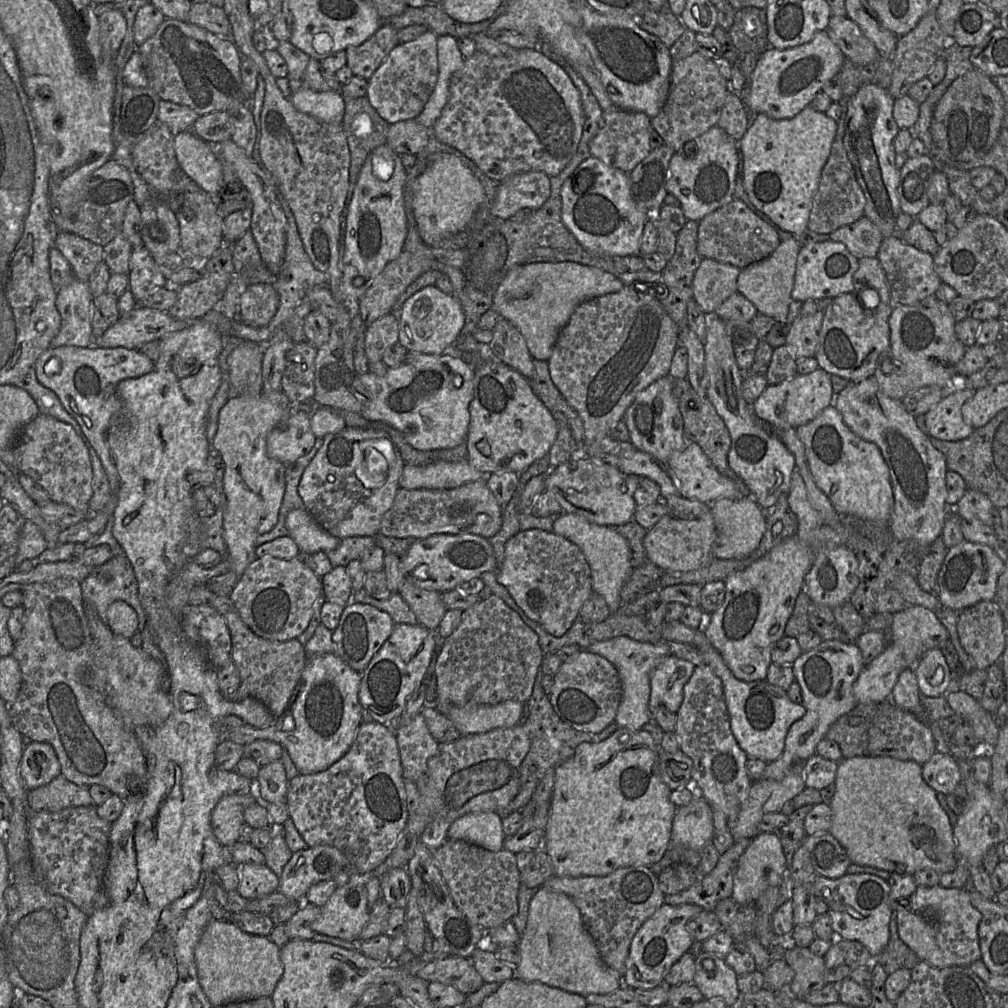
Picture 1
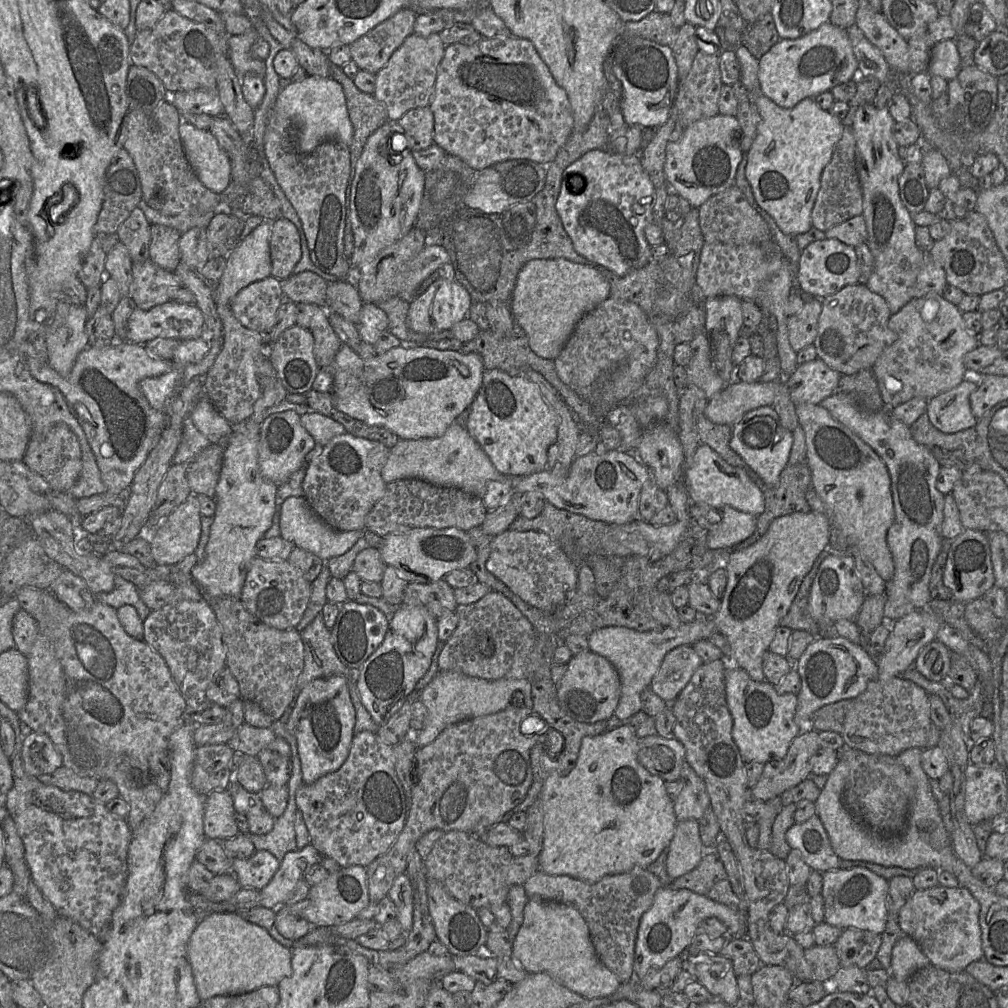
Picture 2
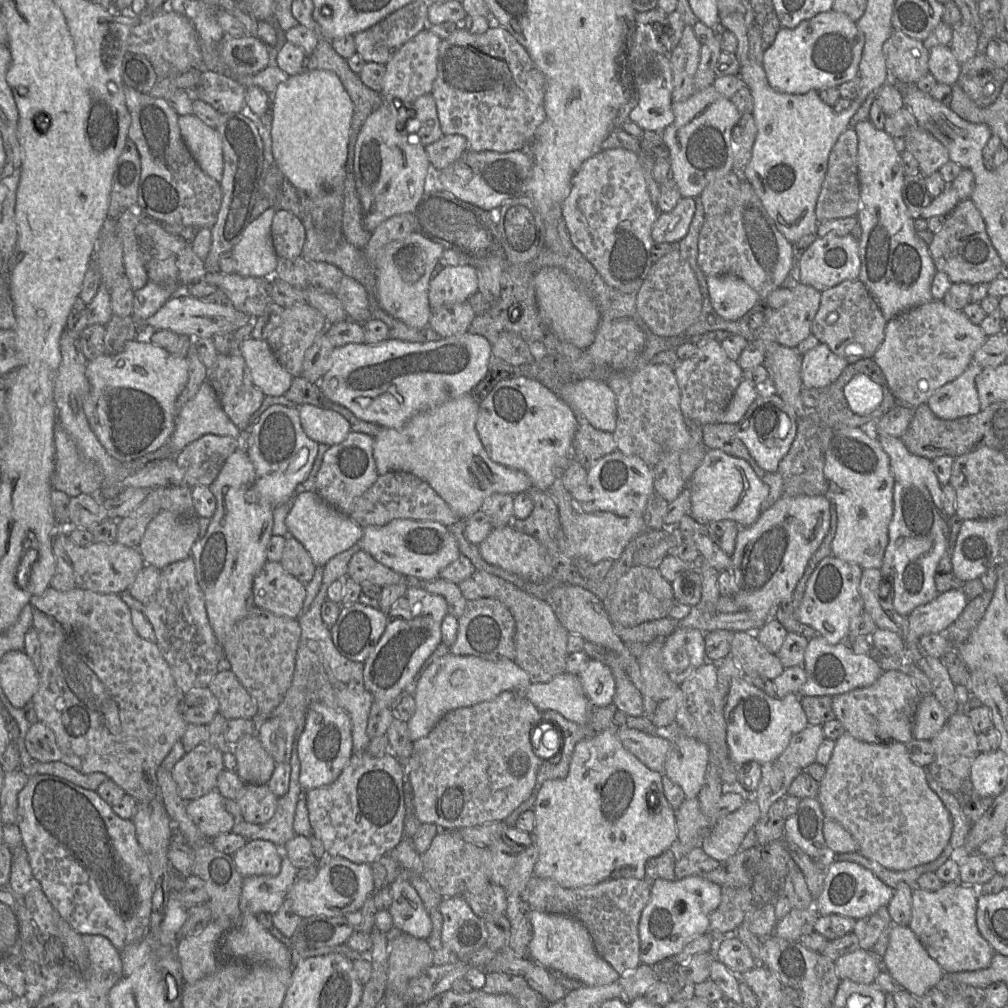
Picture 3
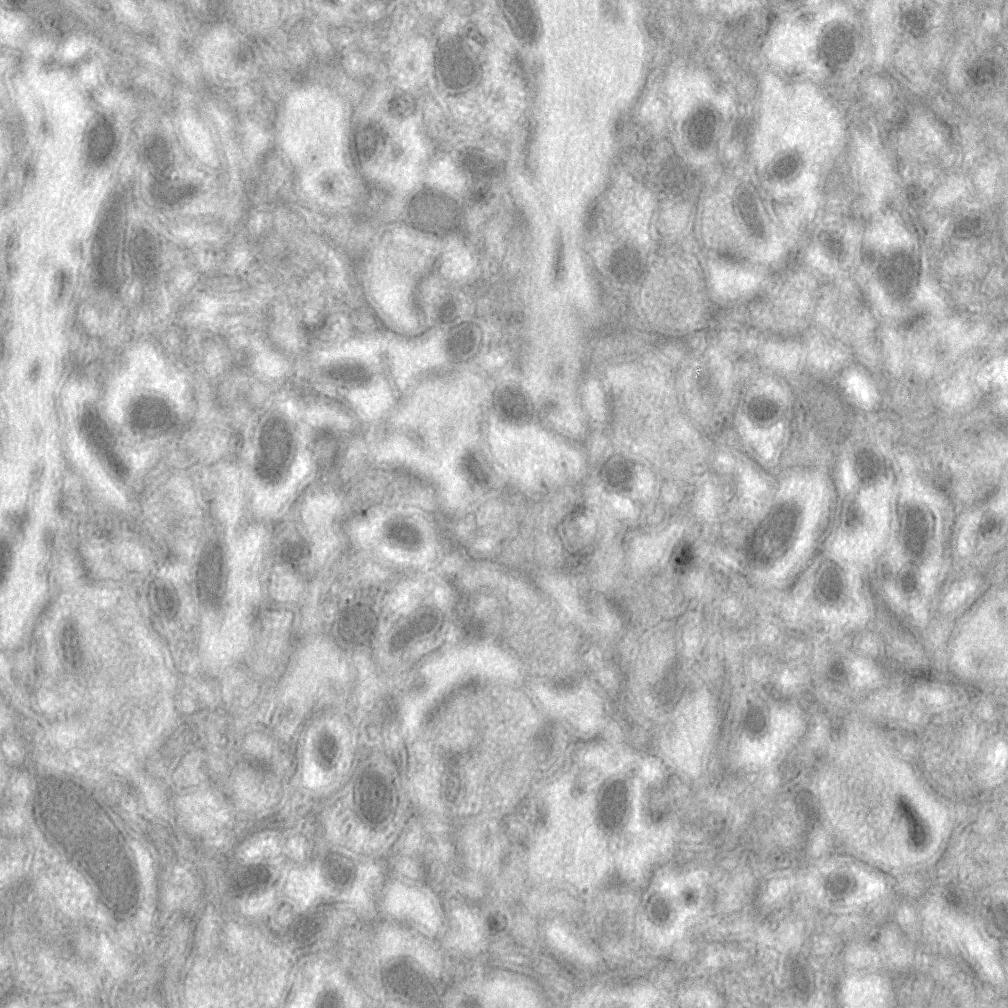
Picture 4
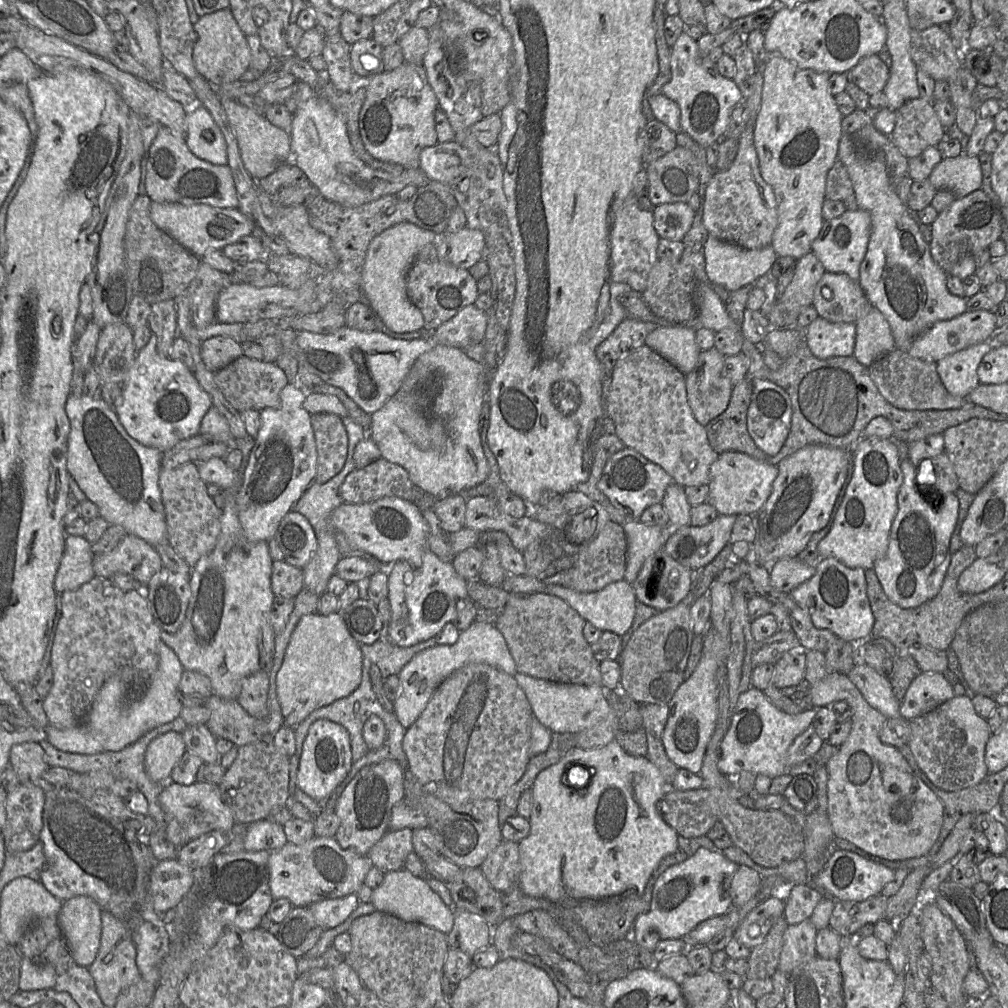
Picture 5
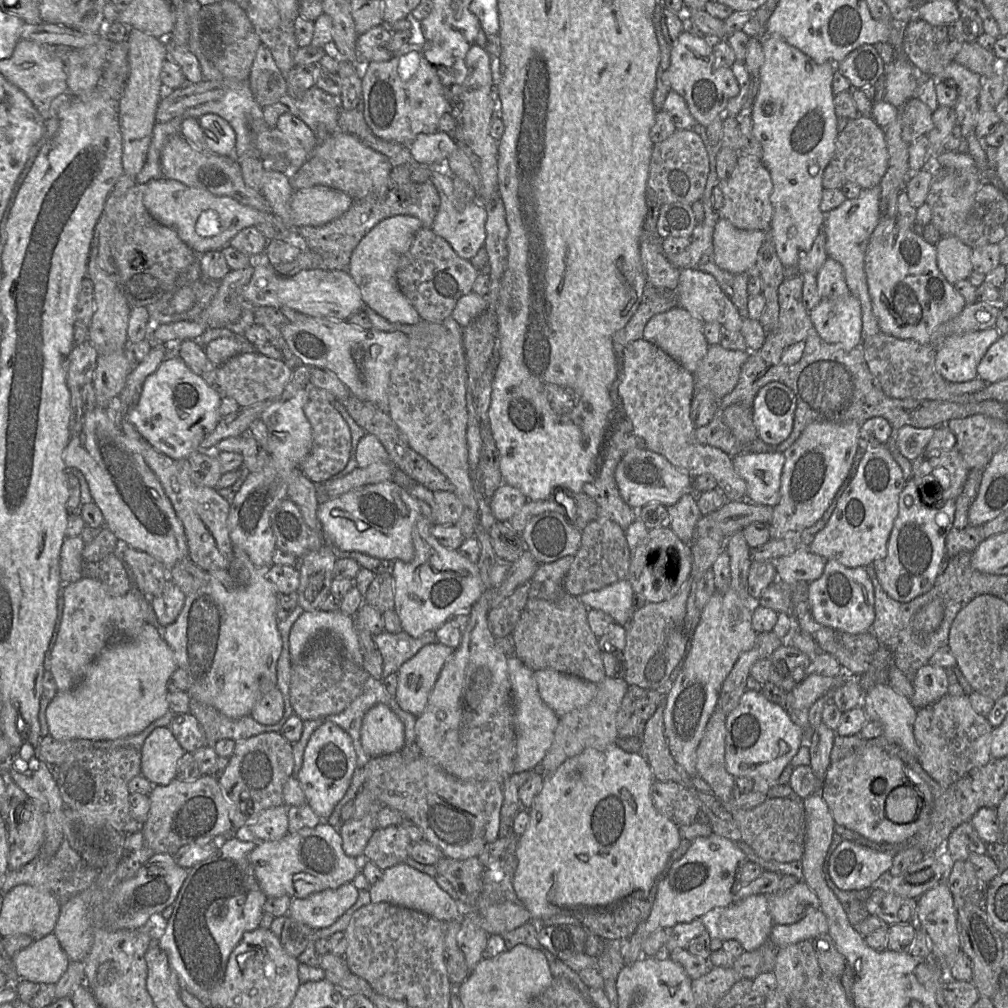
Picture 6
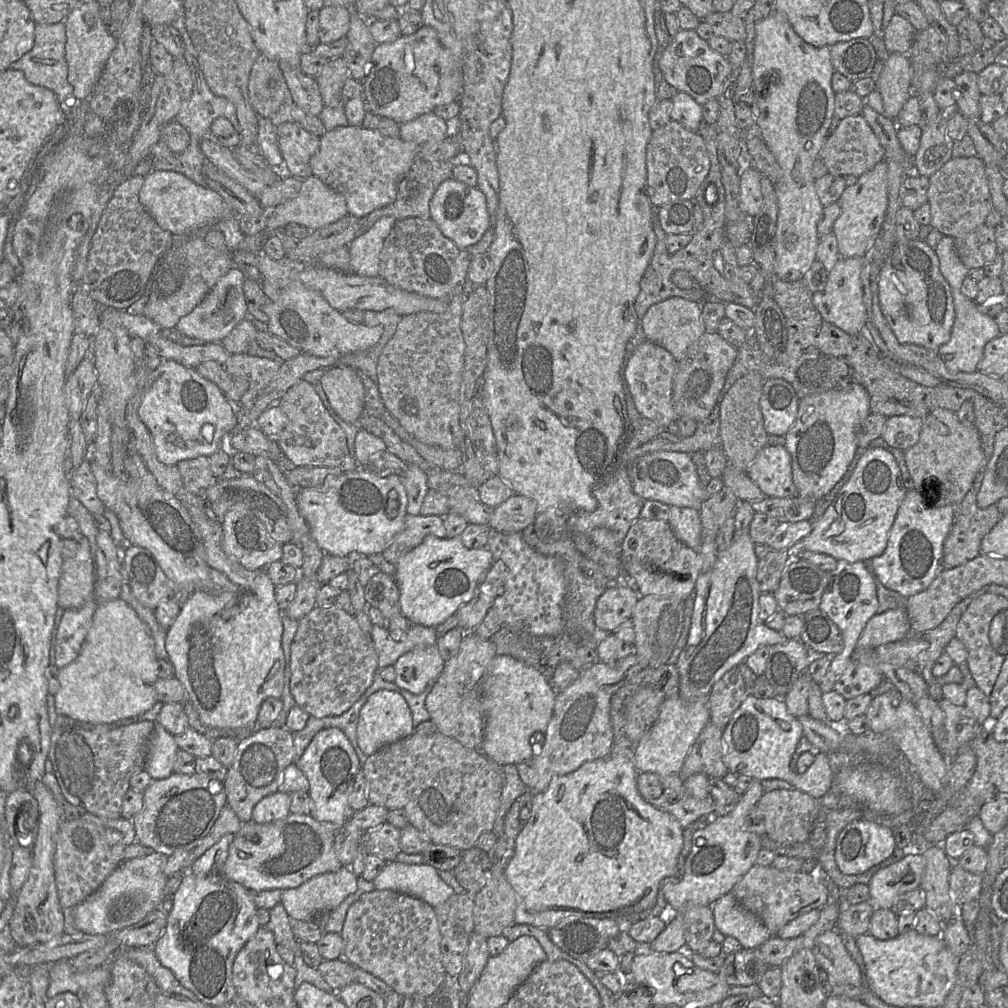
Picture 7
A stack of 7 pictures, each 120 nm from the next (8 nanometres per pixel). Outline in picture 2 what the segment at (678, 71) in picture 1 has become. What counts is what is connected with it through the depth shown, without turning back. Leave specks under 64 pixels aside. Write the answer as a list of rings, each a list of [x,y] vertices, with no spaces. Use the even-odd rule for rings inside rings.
[[[699,50],[687,76],[679,80],[674,98],[684,129],[695,121],[719,114],[722,86],[719,57]]]

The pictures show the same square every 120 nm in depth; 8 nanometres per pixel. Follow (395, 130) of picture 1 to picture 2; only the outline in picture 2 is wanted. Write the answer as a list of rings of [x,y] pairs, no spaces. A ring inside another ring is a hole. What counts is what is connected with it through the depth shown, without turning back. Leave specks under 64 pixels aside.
[[[430,106],[417,107],[398,119],[404,128],[407,148],[412,151],[428,148],[434,143],[434,115]]]

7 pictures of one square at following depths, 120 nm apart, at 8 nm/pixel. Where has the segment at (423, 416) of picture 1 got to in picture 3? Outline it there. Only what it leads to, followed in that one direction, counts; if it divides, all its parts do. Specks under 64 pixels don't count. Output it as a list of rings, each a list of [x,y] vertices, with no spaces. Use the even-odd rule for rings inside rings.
[[[469,332],[426,343],[396,339],[376,344],[349,343],[333,349],[330,368],[317,384],[325,397],[344,406],[357,418],[381,427],[401,428],[414,415],[470,393],[485,377],[490,357],[491,345],[488,340]]]

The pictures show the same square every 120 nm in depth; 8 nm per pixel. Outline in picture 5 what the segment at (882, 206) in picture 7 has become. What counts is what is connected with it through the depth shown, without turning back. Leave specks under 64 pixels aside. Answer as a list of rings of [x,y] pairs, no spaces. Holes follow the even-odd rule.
[[[857,209],[846,210],[842,215],[831,220],[824,220],[816,240],[811,245],[811,251],[822,263],[825,271],[845,273],[859,282],[860,265],[865,257],[871,233],[871,216],[869,212]],[[873,305],[868,313],[856,322],[854,357],[865,367],[895,348],[888,321]]]

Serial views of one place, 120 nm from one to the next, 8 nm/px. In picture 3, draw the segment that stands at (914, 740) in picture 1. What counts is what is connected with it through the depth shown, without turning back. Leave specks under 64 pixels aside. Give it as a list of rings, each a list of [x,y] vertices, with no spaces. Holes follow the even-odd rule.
[[[884,672],[869,687],[857,688],[832,697],[832,709],[836,718],[842,723],[845,731],[854,738],[874,744],[888,744],[891,742],[908,743],[913,739],[912,727],[921,695],[914,684],[914,680],[900,672]]]

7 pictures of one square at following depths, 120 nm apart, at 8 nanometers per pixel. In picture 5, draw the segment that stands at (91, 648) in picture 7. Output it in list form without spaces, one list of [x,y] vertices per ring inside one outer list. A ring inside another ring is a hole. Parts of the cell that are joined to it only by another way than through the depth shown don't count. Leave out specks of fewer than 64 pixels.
[[[162,640],[158,644],[158,654],[158,668],[151,676],[141,698],[130,699],[136,672],[131,667],[122,667],[106,679],[81,724],[67,729],[58,729],[49,723],[46,725],[45,733],[49,743],[68,753],[93,755],[106,751],[116,752],[132,744],[148,731],[180,716],[183,705],[177,697],[177,687],[184,669],[175,652]]]

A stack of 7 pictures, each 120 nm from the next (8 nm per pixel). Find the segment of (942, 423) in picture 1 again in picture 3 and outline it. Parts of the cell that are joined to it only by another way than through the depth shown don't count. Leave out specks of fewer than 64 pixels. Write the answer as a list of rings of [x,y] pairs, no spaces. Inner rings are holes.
[[[972,362],[955,380],[933,393],[927,401],[932,412],[944,420],[977,414],[981,409],[976,378],[982,369],[981,366]]]

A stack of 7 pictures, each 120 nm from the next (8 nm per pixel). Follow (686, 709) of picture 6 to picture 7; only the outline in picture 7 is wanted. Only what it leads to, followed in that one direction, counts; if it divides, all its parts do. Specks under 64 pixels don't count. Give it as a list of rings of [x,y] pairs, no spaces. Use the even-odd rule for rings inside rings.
[[[734,530],[730,546],[718,552],[713,568],[701,573],[696,581],[688,639],[676,662],[679,673],[678,694],[685,702],[694,702],[699,697],[709,696],[714,684],[725,673],[744,663],[757,649],[763,646],[773,647],[788,641],[781,632],[768,628],[758,617],[761,592],[756,579],[758,559],[755,555],[755,546],[749,532],[736,535]]]

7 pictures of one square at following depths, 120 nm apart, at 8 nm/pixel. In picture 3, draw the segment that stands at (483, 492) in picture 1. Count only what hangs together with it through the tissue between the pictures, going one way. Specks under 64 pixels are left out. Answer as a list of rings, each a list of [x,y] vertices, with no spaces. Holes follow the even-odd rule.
[[[402,471],[379,475],[374,484],[353,501],[350,517],[362,528],[383,526],[396,519],[436,521],[444,526],[461,520],[428,483]]]

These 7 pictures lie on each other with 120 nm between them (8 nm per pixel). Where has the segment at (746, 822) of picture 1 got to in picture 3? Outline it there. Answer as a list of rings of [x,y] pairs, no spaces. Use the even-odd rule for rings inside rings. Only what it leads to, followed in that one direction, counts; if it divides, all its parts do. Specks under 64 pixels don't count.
[[[808,725],[791,738],[787,748],[776,761],[804,770],[815,762],[818,748],[824,739],[822,725]]]

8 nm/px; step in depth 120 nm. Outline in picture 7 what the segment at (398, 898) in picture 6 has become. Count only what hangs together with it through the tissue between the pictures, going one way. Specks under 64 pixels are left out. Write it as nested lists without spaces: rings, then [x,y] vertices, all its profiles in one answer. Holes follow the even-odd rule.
[[[388,862],[373,880],[376,890],[393,890],[421,899],[433,908],[455,893],[433,866]]]

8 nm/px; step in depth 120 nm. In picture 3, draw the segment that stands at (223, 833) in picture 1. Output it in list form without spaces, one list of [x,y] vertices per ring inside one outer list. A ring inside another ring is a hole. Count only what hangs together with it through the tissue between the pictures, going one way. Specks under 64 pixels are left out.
[[[216,789],[187,801],[186,811],[202,834],[209,839],[231,832],[235,825],[234,817],[225,808],[225,798]]]

